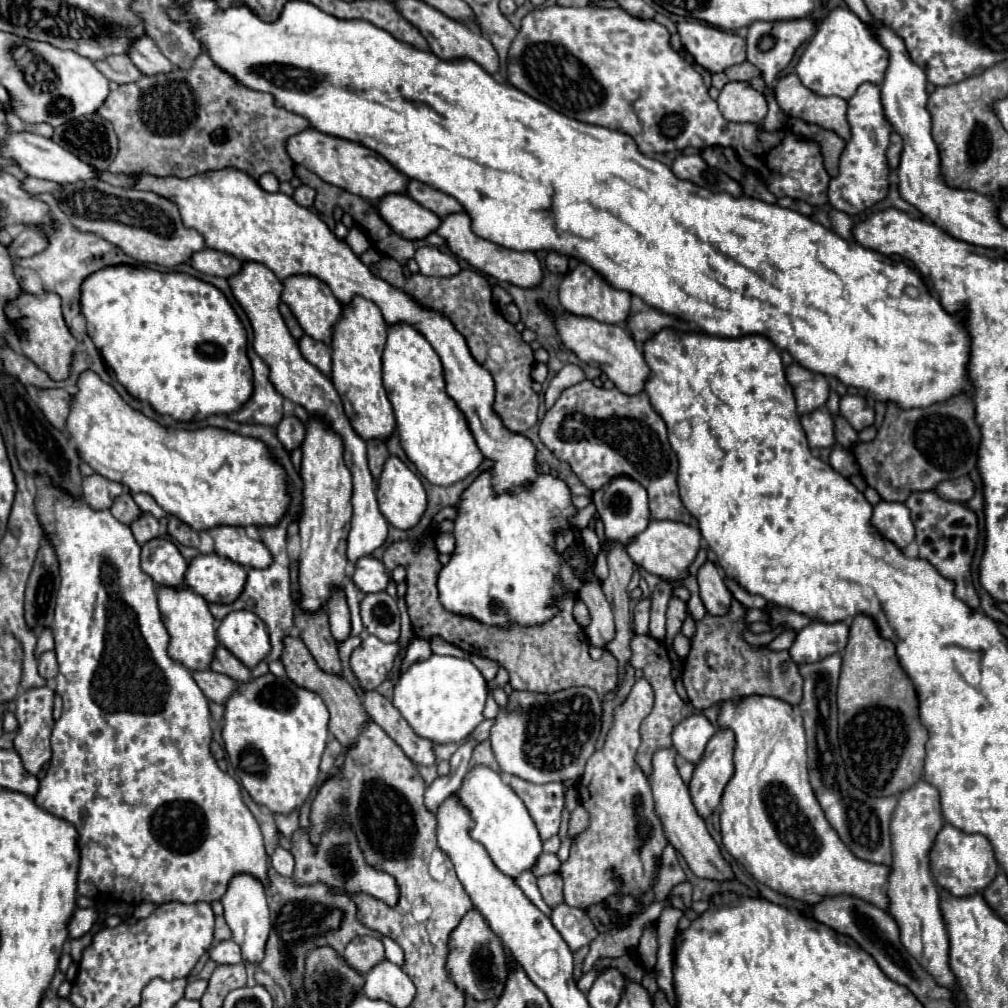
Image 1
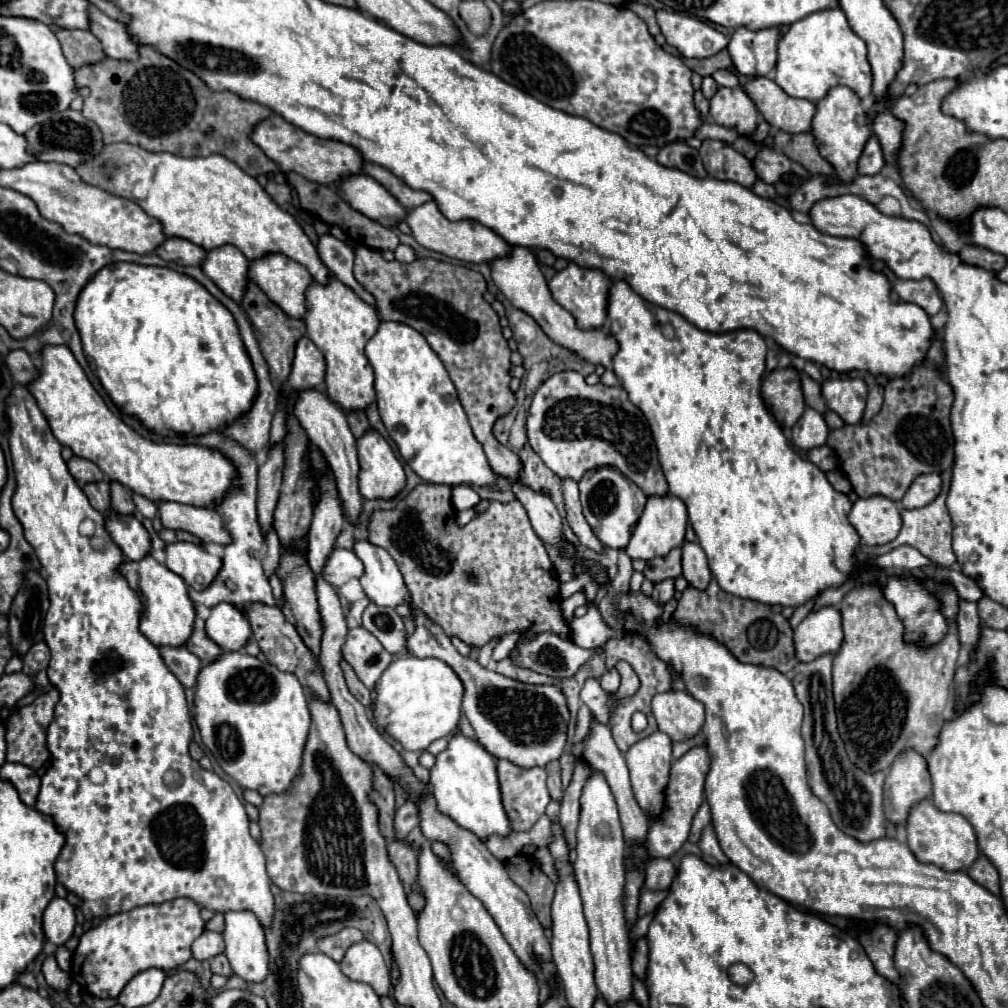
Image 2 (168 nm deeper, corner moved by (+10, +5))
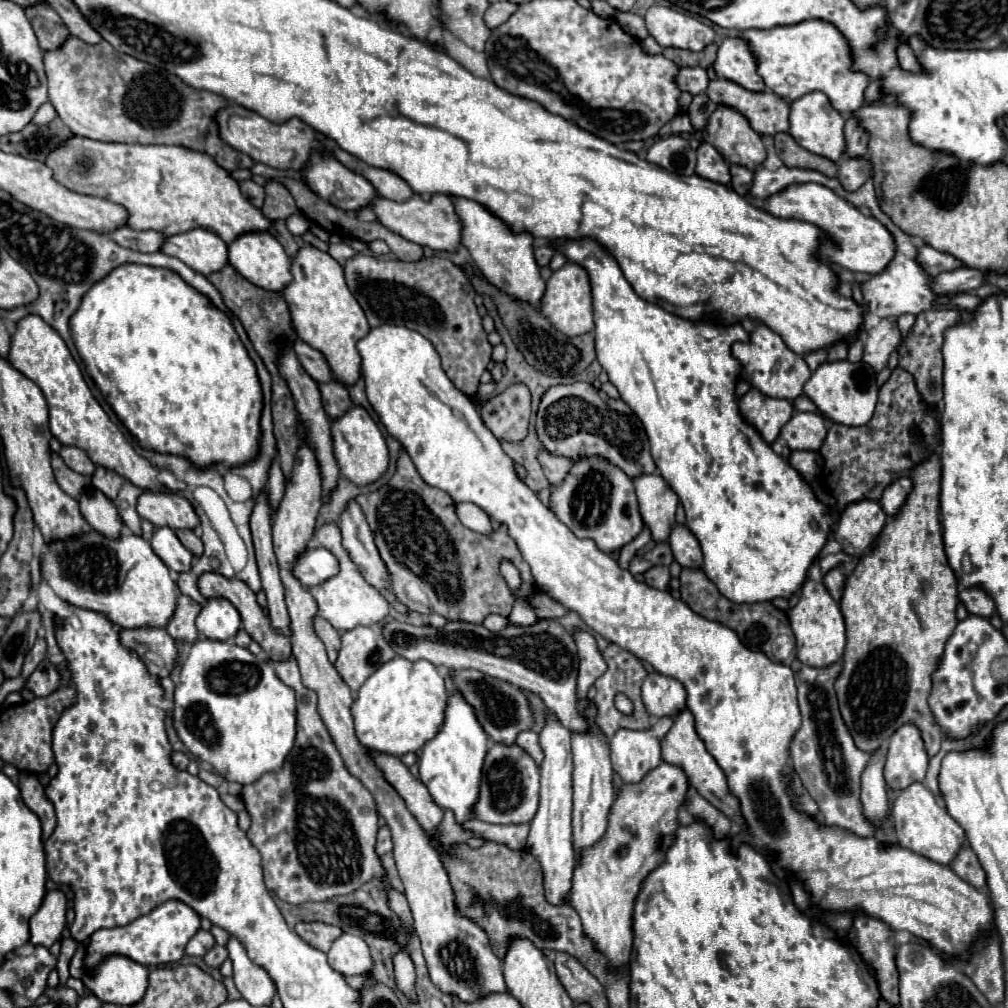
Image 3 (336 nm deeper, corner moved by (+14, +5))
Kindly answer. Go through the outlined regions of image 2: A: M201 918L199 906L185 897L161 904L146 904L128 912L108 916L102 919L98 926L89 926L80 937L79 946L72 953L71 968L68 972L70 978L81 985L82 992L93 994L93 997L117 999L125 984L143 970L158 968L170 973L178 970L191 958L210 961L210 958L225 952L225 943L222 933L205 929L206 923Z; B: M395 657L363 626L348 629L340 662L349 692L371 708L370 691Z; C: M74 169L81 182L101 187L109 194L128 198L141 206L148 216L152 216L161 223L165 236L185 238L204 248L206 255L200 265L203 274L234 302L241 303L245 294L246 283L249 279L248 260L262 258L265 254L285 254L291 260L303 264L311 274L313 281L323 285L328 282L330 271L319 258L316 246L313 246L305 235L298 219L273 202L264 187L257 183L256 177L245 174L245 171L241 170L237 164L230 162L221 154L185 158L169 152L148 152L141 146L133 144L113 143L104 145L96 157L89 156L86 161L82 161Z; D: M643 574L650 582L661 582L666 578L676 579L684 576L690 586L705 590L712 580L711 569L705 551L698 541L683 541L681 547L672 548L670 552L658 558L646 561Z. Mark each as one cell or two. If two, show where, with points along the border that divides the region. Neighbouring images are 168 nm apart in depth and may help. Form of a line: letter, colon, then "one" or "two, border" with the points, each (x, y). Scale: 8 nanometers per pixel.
A: two, border (206, 929), (190, 945), (192, 957)
B: two, border (342, 659), (350, 665), (355, 675), (370, 690)
C: two, border (205, 250), (217, 245), (231, 243), (248, 259)
D: two, border (680, 547), (681, 561), (682, 575)

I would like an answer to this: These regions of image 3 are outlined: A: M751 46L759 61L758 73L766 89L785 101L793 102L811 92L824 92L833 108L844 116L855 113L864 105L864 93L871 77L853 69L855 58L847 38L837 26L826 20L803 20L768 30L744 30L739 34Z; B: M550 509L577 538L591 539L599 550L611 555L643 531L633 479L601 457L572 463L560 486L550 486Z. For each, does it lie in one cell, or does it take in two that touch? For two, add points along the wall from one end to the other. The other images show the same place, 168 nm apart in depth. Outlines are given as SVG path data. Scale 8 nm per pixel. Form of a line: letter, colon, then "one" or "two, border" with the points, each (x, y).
A: one
B: one

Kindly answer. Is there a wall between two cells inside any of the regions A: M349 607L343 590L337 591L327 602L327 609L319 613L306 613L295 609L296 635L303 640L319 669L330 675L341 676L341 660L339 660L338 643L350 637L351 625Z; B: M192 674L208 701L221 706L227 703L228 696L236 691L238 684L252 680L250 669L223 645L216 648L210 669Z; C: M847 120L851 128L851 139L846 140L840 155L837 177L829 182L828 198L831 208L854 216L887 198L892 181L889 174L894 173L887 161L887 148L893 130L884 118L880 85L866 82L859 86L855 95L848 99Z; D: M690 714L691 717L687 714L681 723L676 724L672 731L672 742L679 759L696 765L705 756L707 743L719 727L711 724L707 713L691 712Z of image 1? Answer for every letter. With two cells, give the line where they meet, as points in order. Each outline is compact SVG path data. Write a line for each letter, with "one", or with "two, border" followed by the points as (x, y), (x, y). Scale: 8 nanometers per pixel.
A: two, border (325, 610), (330, 633), (338, 642)
B: two, border (210, 669), (226, 674), (238, 683)
C: one
D: one

